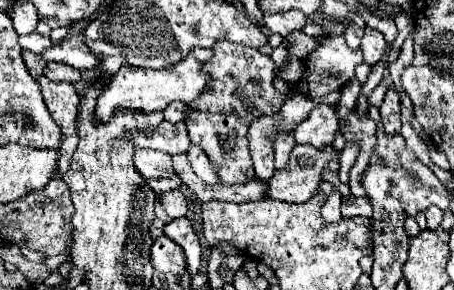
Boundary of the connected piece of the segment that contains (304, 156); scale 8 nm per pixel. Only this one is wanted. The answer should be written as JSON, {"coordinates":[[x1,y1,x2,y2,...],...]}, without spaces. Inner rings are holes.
{"coordinates":[[296,145,286,169,276,171,268,181,270,197,286,203,306,203,322,183,322,173,330,159,338,159,334,145,316,149,312,145]]}

